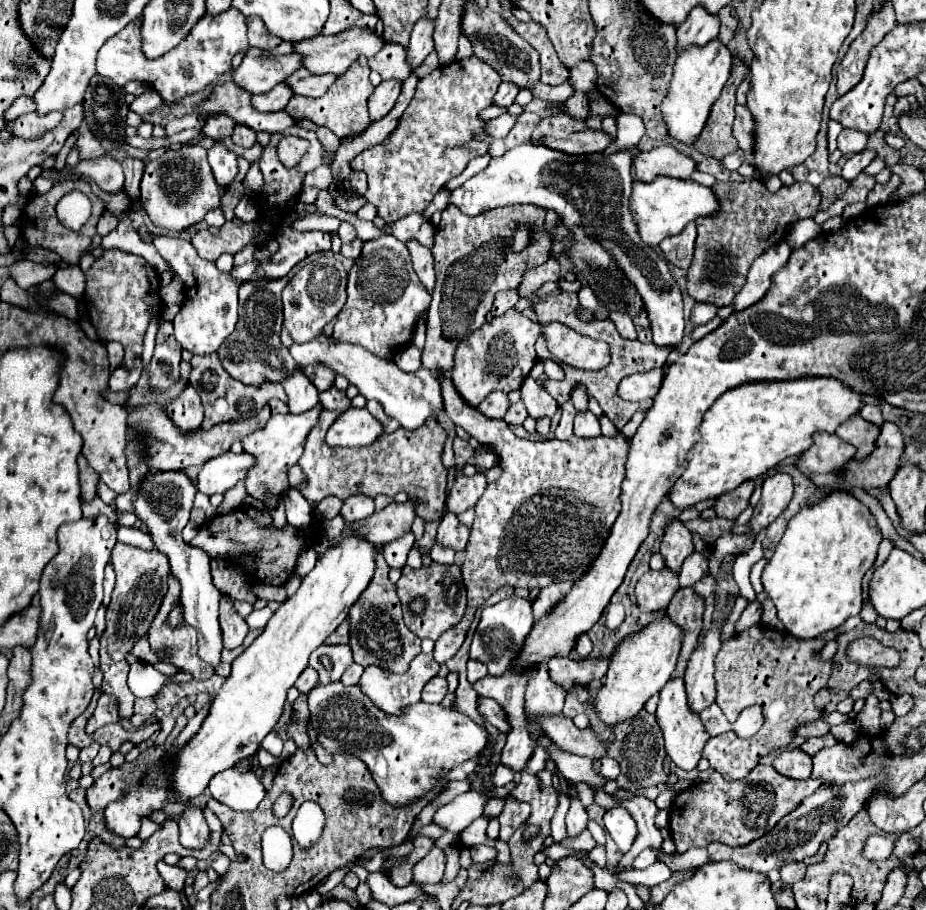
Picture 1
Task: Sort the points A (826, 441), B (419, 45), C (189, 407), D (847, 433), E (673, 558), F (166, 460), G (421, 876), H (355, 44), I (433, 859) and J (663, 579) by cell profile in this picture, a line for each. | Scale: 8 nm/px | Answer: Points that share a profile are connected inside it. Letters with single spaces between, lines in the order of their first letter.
A
B
C
D
E
F
G I
H
J

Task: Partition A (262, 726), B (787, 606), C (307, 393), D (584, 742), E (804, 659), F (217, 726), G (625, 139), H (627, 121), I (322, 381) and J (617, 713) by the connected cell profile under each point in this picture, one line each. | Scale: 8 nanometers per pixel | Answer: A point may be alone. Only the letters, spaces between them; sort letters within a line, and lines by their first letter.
A F
B
C
D
E
G H
I
J

